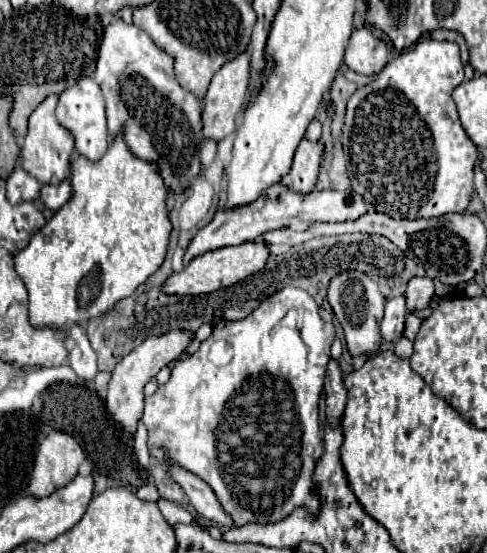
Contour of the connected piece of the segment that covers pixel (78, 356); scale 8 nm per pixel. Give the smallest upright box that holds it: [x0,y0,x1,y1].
[68,326,98,384]

